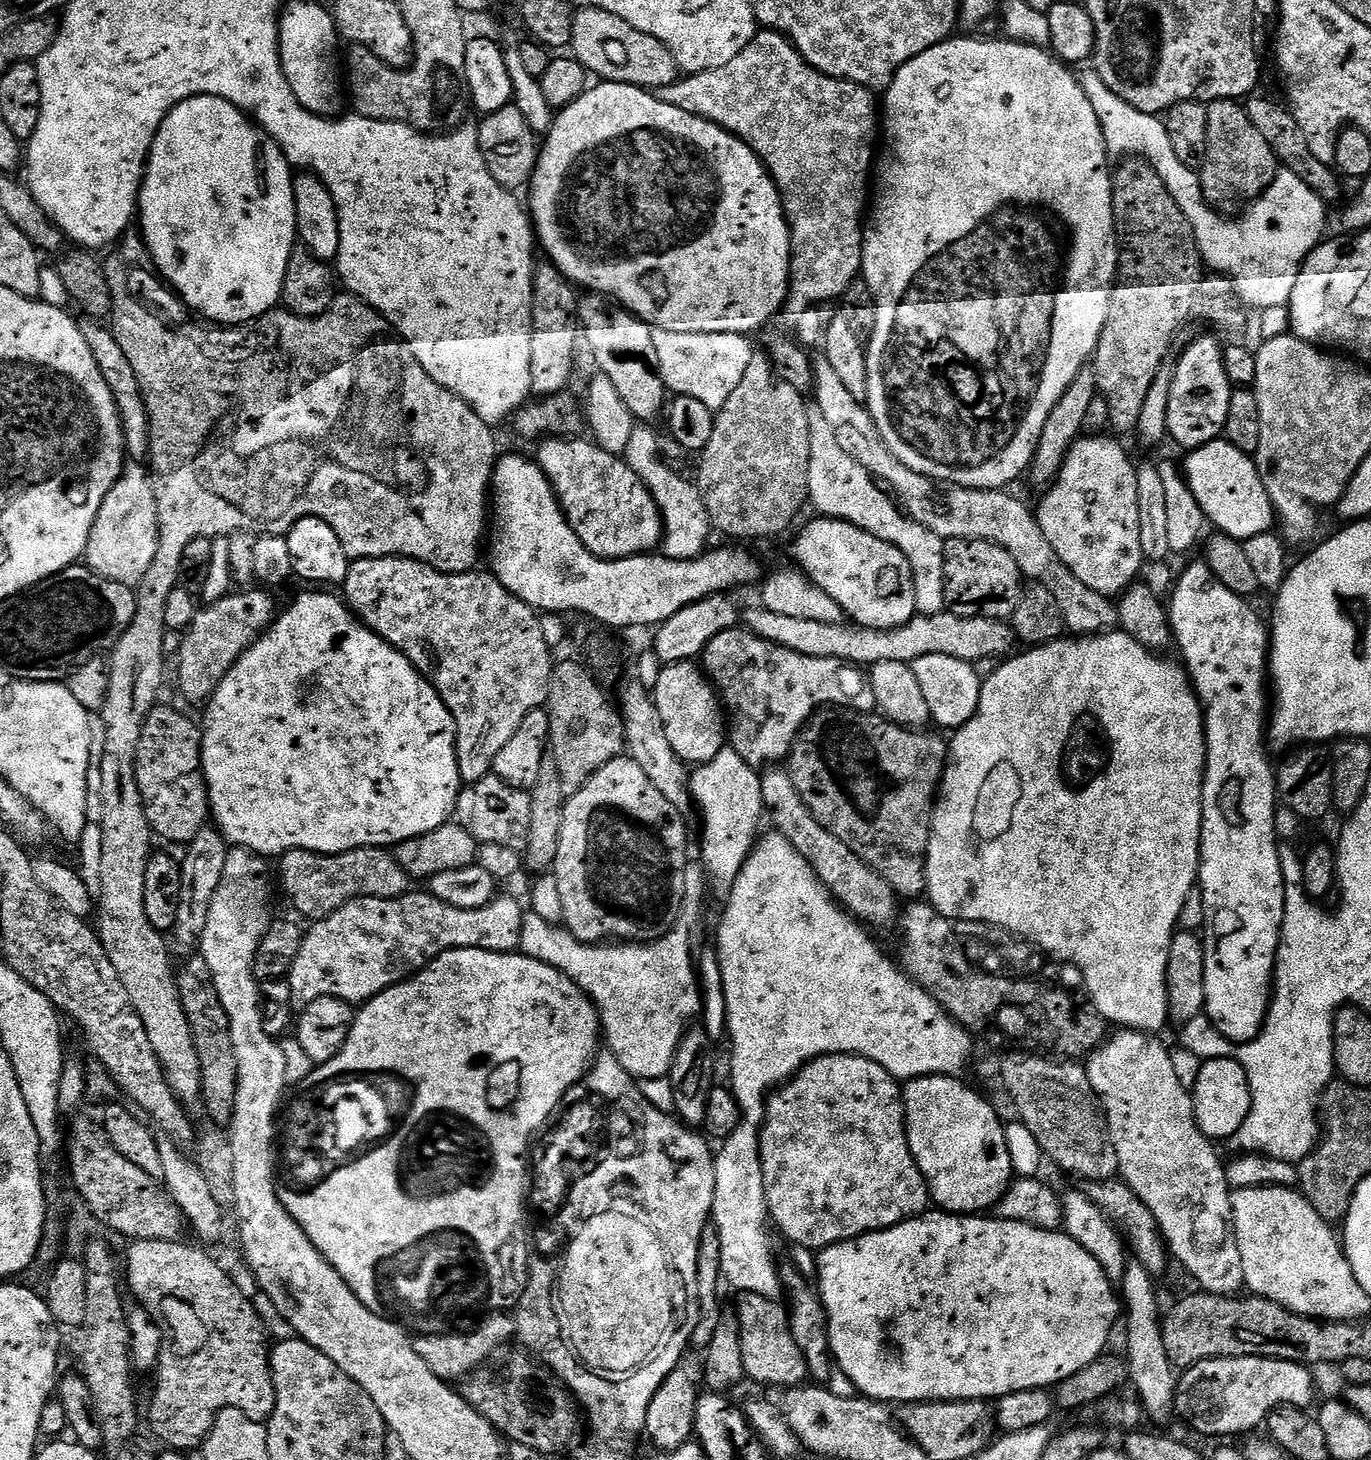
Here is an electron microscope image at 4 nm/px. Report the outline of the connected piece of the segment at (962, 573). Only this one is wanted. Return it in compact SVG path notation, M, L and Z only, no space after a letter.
M949 540L944 546L944 565L946 605L954 614L1003 621L1015 614L1026 589L1026 577L1002 546L985 540Z

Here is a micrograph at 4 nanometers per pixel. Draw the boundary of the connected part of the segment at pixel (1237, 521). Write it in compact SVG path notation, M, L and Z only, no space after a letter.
M1221 438L1193 448L1185 456L1188 457L1182 463L1184 478L1204 511L1205 521L1213 529L1241 542L1273 531L1277 523L1276 511L1270 502L1270 494L1266 494L1266 486L1262 486L1256 461L1249 453L1238 450L1229 440Z

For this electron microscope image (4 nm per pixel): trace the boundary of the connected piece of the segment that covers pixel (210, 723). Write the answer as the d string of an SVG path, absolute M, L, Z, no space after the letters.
M324 590L308 591L312 592L298 597L285 612L283 609L277 615L266 638L255 640L242 658L238 658L206 705L208 717L202 720L202 763L215 827L229 845L257 852L265 858L279 858L290 850L310 850L333 856L355 848L387 849L430 830L438 830L453 819L462 787L456 757L456 727L450 710L446 710L431 682L421 676L397 648L390 647L380 635L360 623L339 595L327 596Z

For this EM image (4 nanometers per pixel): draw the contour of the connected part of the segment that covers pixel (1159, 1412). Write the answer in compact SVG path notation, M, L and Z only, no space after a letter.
M1135 1262L1129 1263L1122 1281L1126 1316L1128 1312L1128 1378L1131 1387L1136 1387L1135 1399L1145 1413L1156 1420L1164 1420L1168 1415L1173 1415L1176 1407L1178 1372L1166 1354L1164 1333L1158 1330L1158 1316L1156 1320L1156 1300L1152 1297L1151 1290L1144 1288L1144 1280L1146 1281L1144 1267Z

